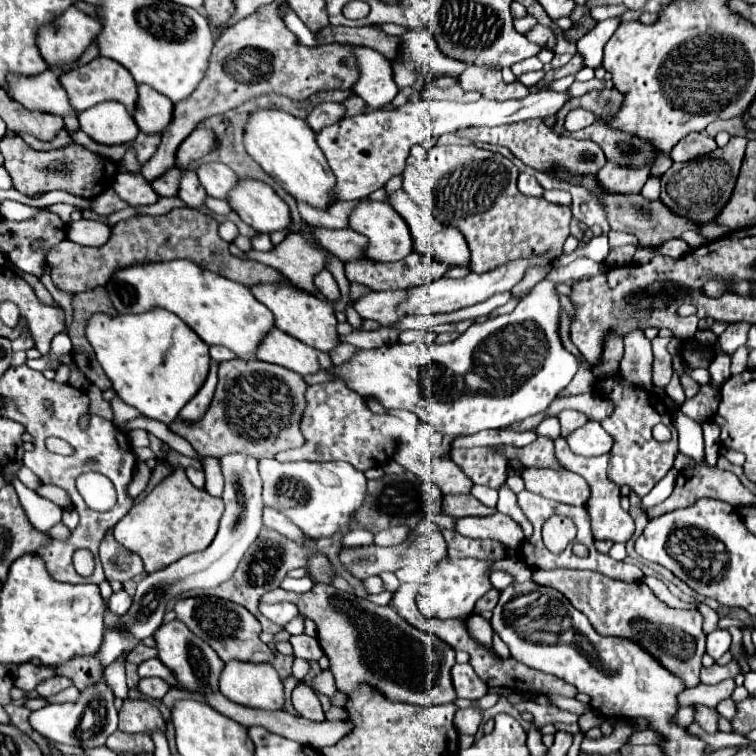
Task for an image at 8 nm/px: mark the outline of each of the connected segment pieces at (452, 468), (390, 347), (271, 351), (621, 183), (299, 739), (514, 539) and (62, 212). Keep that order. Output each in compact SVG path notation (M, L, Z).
M438 459L432 465L432 481L444 491L454 495L468 495L472 491L472 481L466 477L466 473L452 463L450 459Z
M538 283L538 285L532 289L532 293L530 293L528 297L524 297L524 299L516 305L516 309L514 309L512 313L500 315L500 317L494 317L494 319L486 319L484 323L474 321L474 323L472 323L456 341L452 341L452 343L446 343L446 345L438 345L438 343L426 345L426 343L420 341L420 343L410 343L410 345L406 345L406 343L396 341L396 343L382 345L382 347L378 347L378 349L360 351L360 353L356 353L356 355L352 357L350 363L332 367L332 371L334 371L338 377L342 377L342 379L348 383L348 387L352 387L352 391L356 391L358 395L362 395L362 397L372 397L372 399L376 399L378 403L382 403L386 409L406 409L406 411L412 411L412 413L416 413L424 423L432 425L438 433L442 433L442 435L446 435L446 437L474 435L474 433L478 433L478 431L482 431L482 429L504 429L504 427L510 425L510 423L522 421L522 419L526 419L526 417L530 417L530 415L536 415L536 413L544 411L544 409L550 405L550 401L572 381L572 377L574 377L576 371L578 371L578 359L562 345L560 335L558 335L558 327L560 327L560 303L558 303L556 285L554 285L554 283Z
M276 327L264 337L264 343L260 343L256 357L266 363L282 365L302 377L332 367L328 353L312 349Z
M606 163L602 171L598 171L598 185L606 193L616 195L632 195L640 193L642 185L648 179L648 167L644 169L630 169L630 167L614 167L614 163Z
M222 693L204 695L204 697L206 697L206 701L208 701L214 709L218 709L218 711L224 713L226 717L230 717L230 719L242 723L244 727L260 725L260 727L264 727L264 729L276 733L276 735L282 735L282 737L286 737L286 739L292 739L292 741L296 741L296 743L300 743L300 745L310 745L310 747L314 747L314 749L324 749L324 747L328 747L328 745L334 745L334 743L338 743L342 737L346 737L346 735L354 729L354 723L350 723L348 719L346 719L346 721L328 721L328 719L326 719L326 721L322 721L322 723L316 723L316 721L308 721L308 719L298 717L298 715L290 715L290 713L286 713L286 711L266 711L266 713L264 713L264 711L250 711L250 709L246 709L246 707L238 707L236 703L230 703Z
M494 513L490 517L462 517L456 521L456 531L476 539L498 539L506 547L516 547L524 541L522 527L502 513Z
M58 203L51 205L49 207L44 208L44 210L53 212L57 214L66 225L71 223L71 213L74 211L78 211L79 209L75 206L65 204L65 203Z

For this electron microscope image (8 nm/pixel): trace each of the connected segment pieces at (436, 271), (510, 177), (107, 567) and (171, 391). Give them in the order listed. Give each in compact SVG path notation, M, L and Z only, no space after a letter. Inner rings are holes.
M414 251L406 259L394 263L376 263L368 259L350 261L346 263L346 277L348 281L368 285L372 291L388 291L426 285L442 277L448 269L450 267L444 263L434 263L434 259L426 259L426 255Z
M434 145L428 151L428 157L420 163L406 165L402 173L406 195L418 205L418 199L434 199L434 217L450 227L456 227L468 241L470 247L470 269L472 271L488 271L498 263L506 263L518 257L530 257L538 253L560 255L566 237L570 235L568 223L572 217L570 207L556 205L546 201L544 197L528 197L516 187L518 169L506 159L502 153L466 147L466 145Z
M112 531L102 541L100 559L102 559L104 573L106 573L108 581L120 581L120 583L124 583L124 581L128 581L128 579L144 573L144 563L140 561L140 557L136 553L128 551L126 547L122 547L112 537Z
M148 311L142 315L92 315L86 327L86 337L90 345L94 347L96 359L102 365L104 373L110 377L114 383L114 389L118 397L136 407L142 415L158 419L166 425L170 425L180 409L200 391L208 377L210 369L210 355L208 355L208 345L174 313L170 311Z

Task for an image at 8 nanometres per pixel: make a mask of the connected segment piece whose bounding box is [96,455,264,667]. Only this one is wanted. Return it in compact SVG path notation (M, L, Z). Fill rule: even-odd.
M226 455L220 459L220 465L222 465L224 481L226 481L224 495L222 495L226 509L220 519L220 529L218 529L214 541L210 543L210 547L206 547L200 553L186 555L164 569L148 573L138 583L130 611L120 617L122 629L120 631L116 631L116 629L106 631L104 643L102 643L100 651L96 653L102 667L110 665L118 657L132 651L142 639L154 635L156 629L162 625L162 617L164 617L164 609L166 609L168 601L176 599L184 591L214 589L220 583L228 581L234 575L234 571L238 569L238 565L244 559L250 545L258 539L258 533L262 529L262 509L264 509L262 497L260 497L262 495L262 481L260 481L260 475L256 469L258 461L248 455Z

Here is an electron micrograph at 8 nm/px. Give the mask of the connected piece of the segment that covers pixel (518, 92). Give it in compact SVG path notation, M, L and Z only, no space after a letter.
M468 67L458 77L458 85L464 91L480 93L484 99L506 101L506 99L526 97L526 87L520 81L506 85L500 77L500 71L486 71L484 67Z

